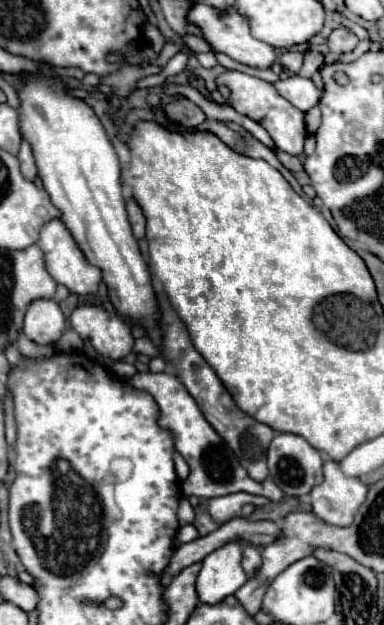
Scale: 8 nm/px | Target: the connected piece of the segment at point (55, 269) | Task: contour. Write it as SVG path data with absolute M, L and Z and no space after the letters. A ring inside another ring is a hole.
M55 218L55 220L51 220L51 222L47 222L43 226L37 244L43 250L47 270L49 270L49 274L53 276L53 280L57 284L67 286L69 292L79 294L79 296L87 296L87 294L97 292L97 286L101 282L101 270L97 266L93 266L93 264L87 262L85 254L81 252L81 248L75 242L75 238L71 236L71 232L67 230L67 226L59 218Z

